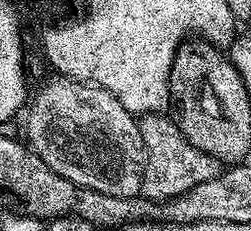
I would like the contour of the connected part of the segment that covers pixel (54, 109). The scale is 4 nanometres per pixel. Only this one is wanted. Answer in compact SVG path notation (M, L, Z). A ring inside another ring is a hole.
M64 77L52 78L38 89L34 99L32 96L24 112L24 138L28 147L55 174L62 175L79 189L86 187L124 199L138 198L141 195L143 141L135 115L101 87Z

